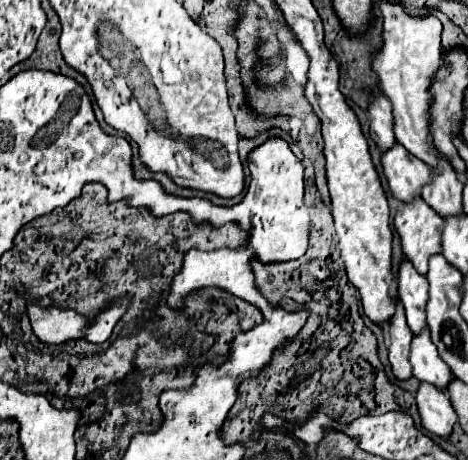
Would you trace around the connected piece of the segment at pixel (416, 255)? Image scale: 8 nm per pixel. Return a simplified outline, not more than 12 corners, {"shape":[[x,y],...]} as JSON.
{"shape":[[417,197],[403,203],[395,229],[403,253],[427,275],[441,253],[443,219]]}

